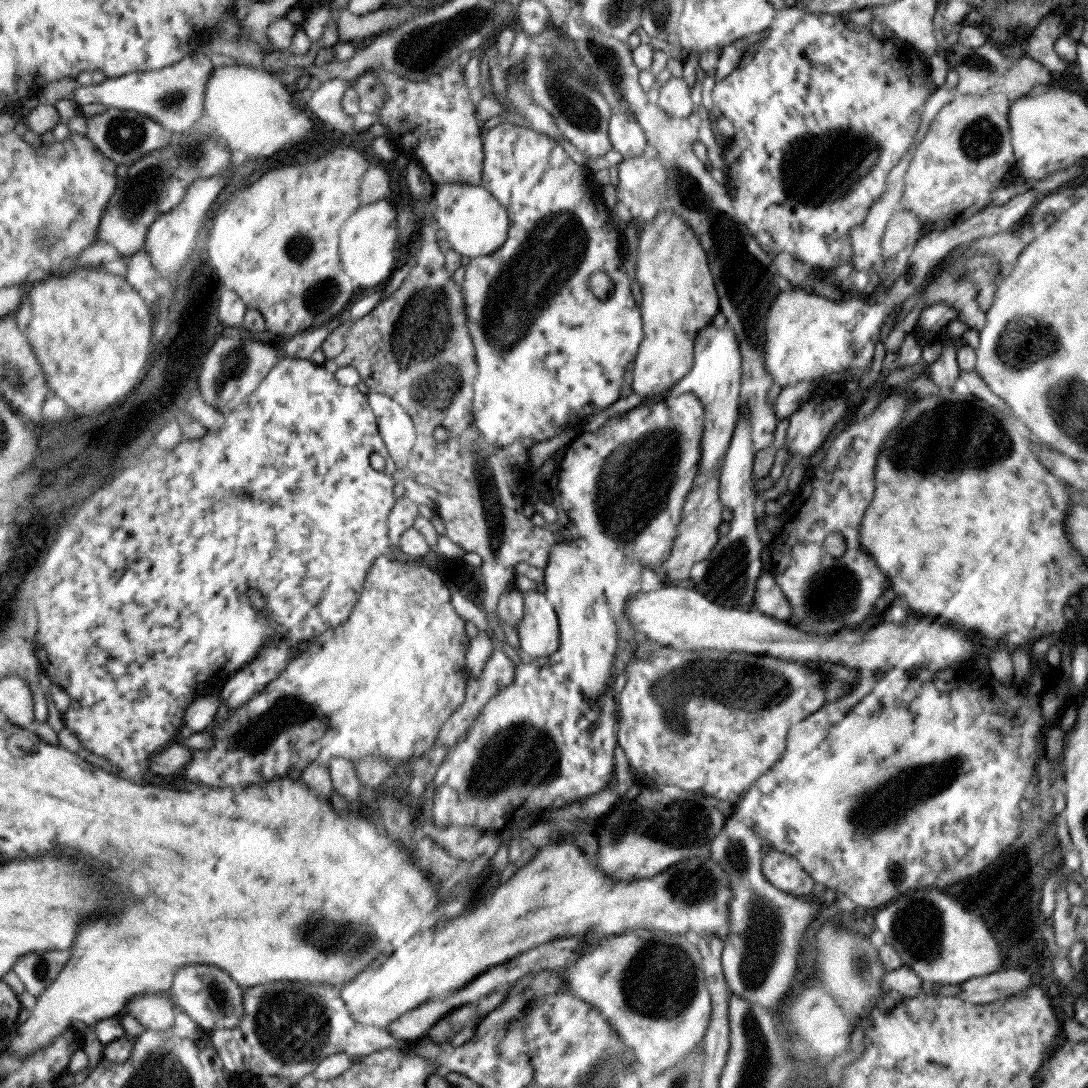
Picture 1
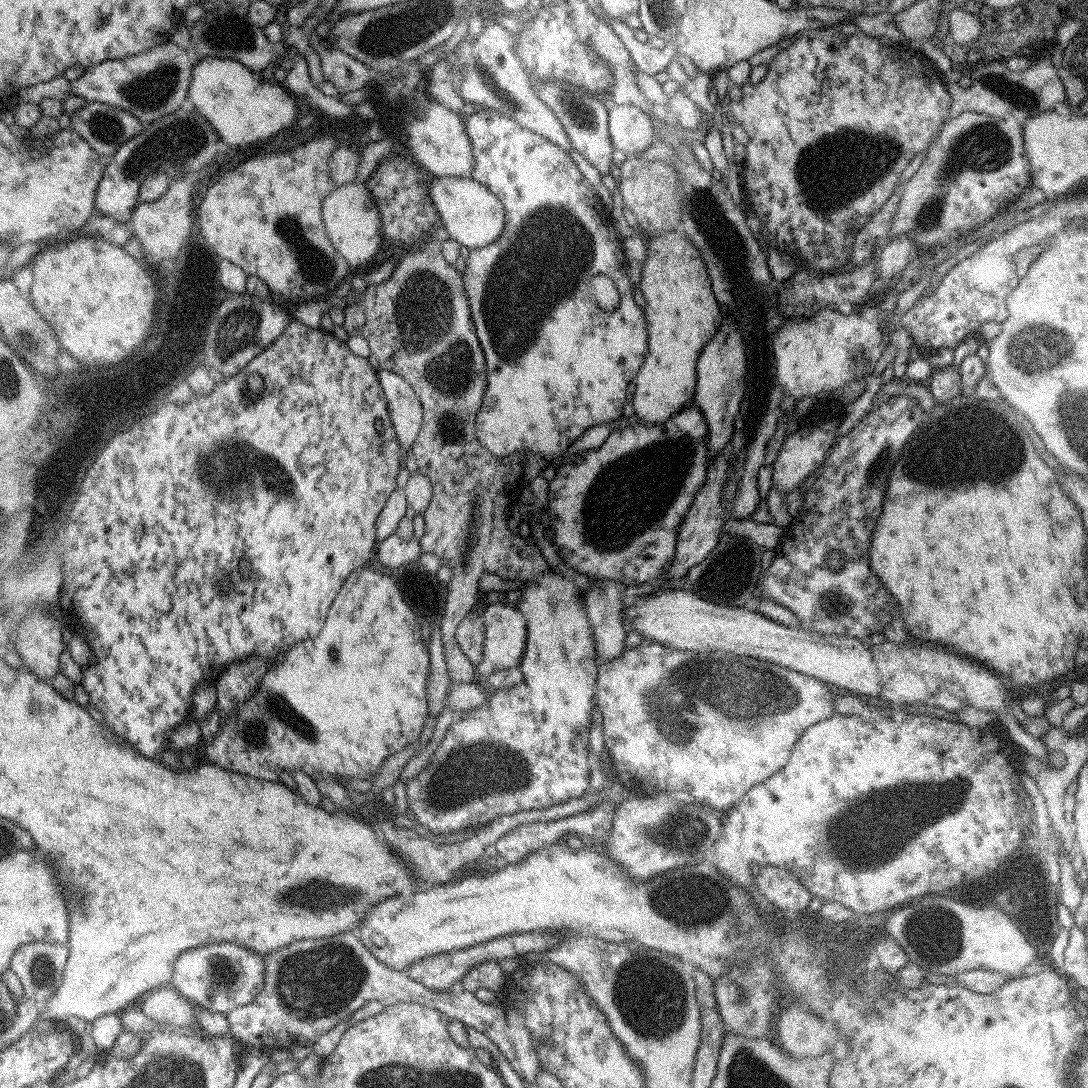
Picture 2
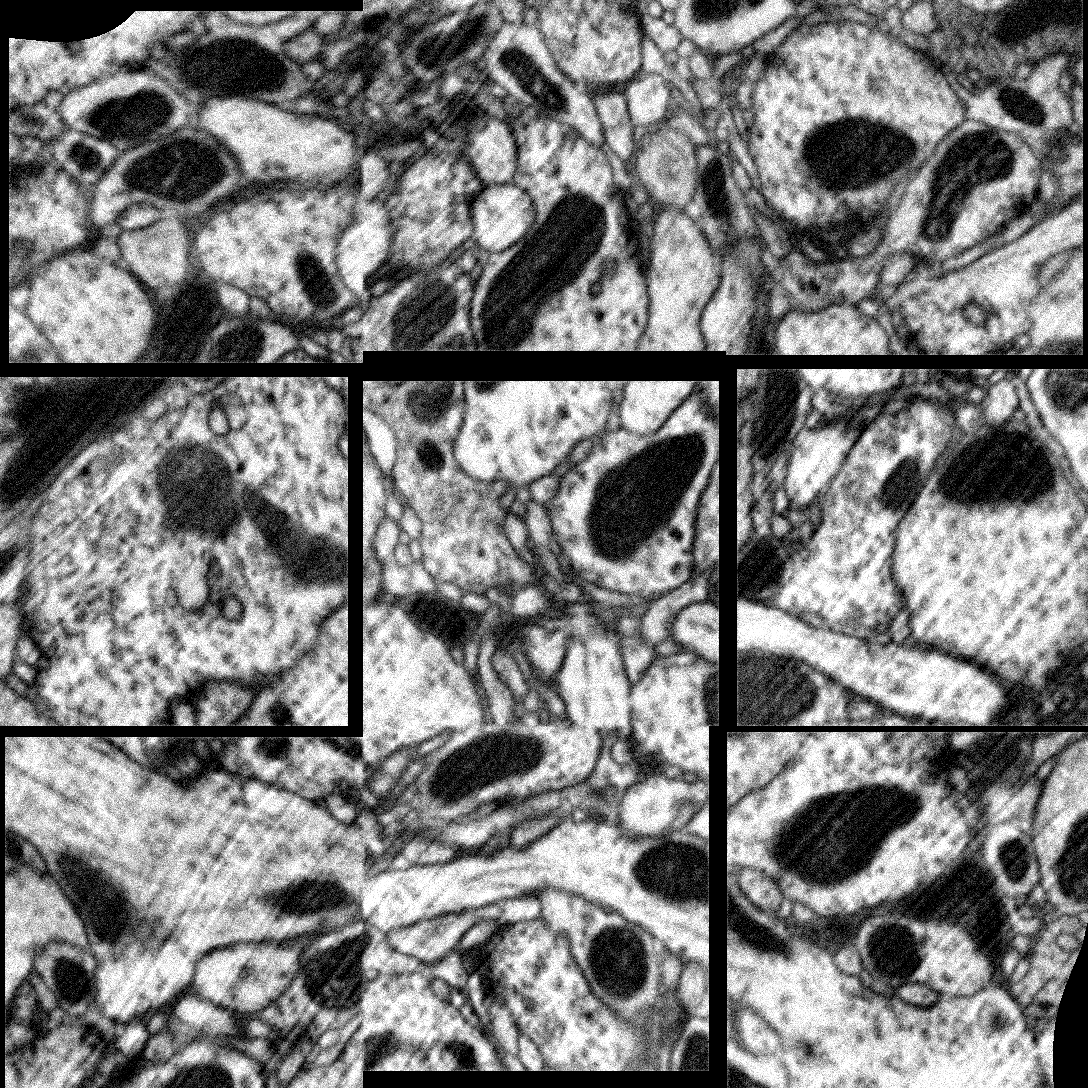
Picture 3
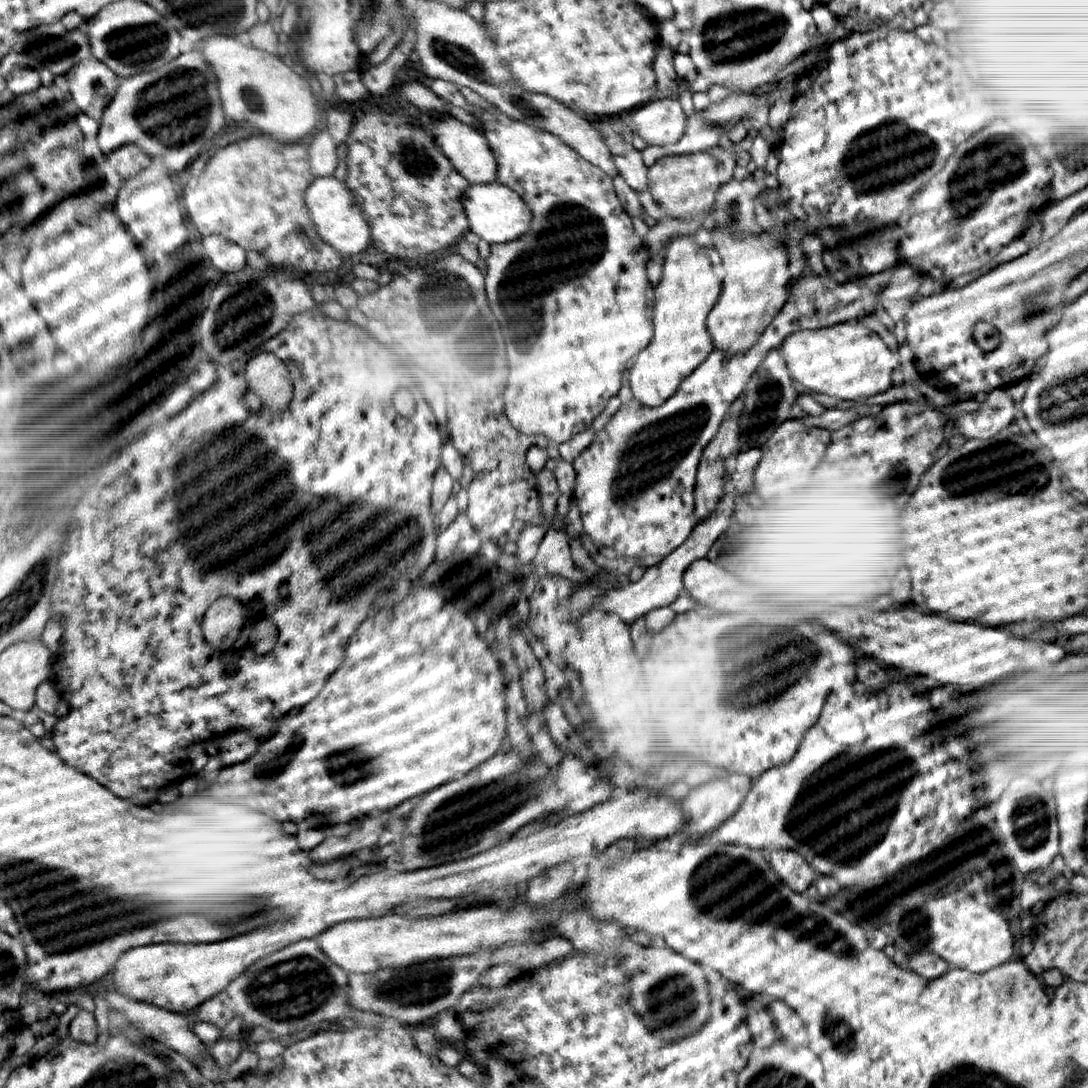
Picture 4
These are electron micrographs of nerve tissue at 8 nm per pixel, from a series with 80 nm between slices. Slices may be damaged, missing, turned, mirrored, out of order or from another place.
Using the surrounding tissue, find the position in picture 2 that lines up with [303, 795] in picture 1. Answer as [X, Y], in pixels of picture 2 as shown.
[288, 786]

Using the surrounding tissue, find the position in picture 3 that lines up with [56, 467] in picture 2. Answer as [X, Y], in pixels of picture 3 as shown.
[23, 477]

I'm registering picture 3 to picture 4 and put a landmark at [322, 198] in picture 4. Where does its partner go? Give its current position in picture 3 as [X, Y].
[348, 245]

